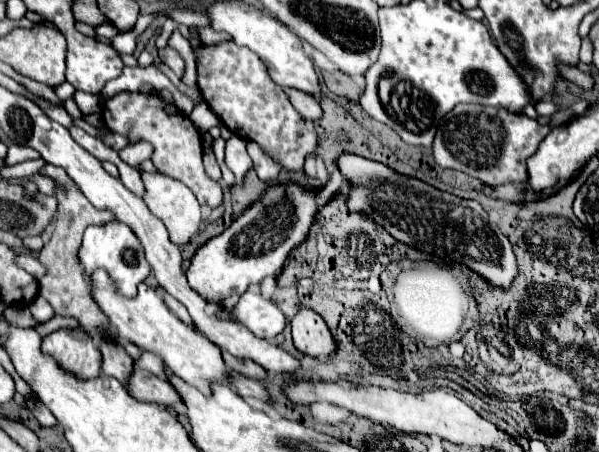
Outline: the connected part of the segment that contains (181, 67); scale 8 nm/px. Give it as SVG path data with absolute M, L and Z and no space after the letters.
M167 45L167 47L159 49L159 57L161 57L161 61L163 61L167 67L171 67L171 69L175 71L177 77L183 75L183 71L185 71L185 61L181 59L181 55L179 55L173 47Z

